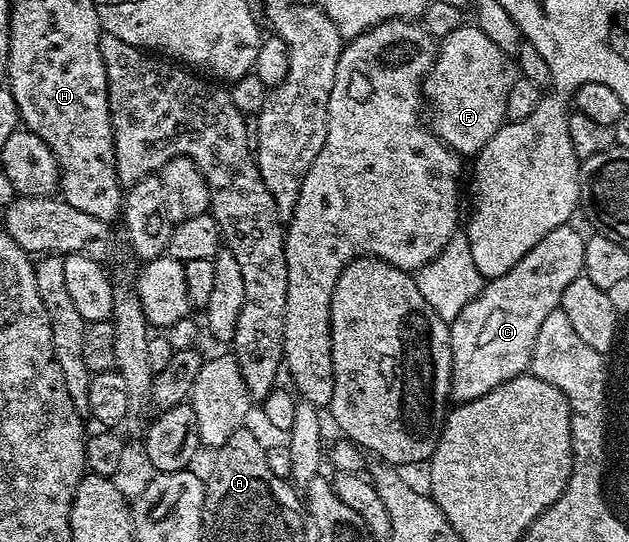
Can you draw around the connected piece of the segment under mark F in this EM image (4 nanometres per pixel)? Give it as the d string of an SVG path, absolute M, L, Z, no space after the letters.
M463 26L452 30L452 34L441 37L436 48L434 65L427 72L424 81L424 100L429 111L430 108L434 111L430 120L428 116L428 124L434 135L463 158L477 156L479 150L490 141L492 134L499 132L502 125L507 123L508 90L512 90L514 79L516 79L515 61L476 26Z

